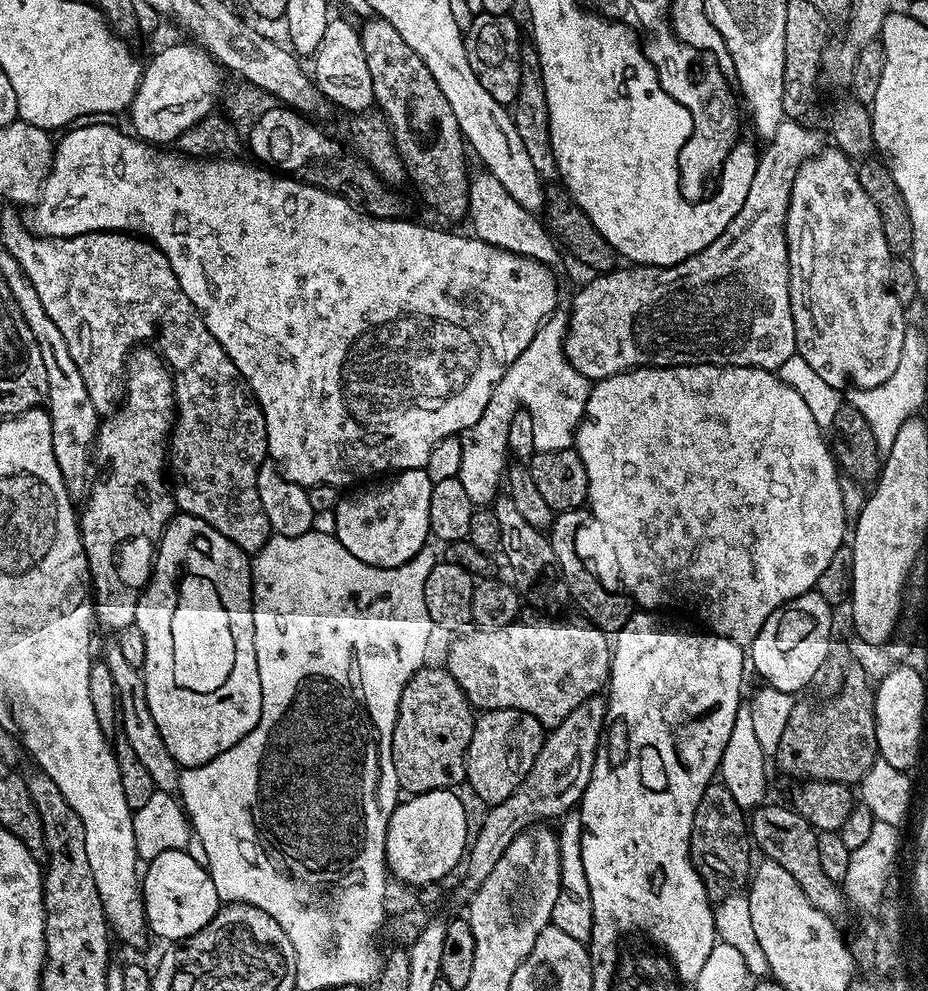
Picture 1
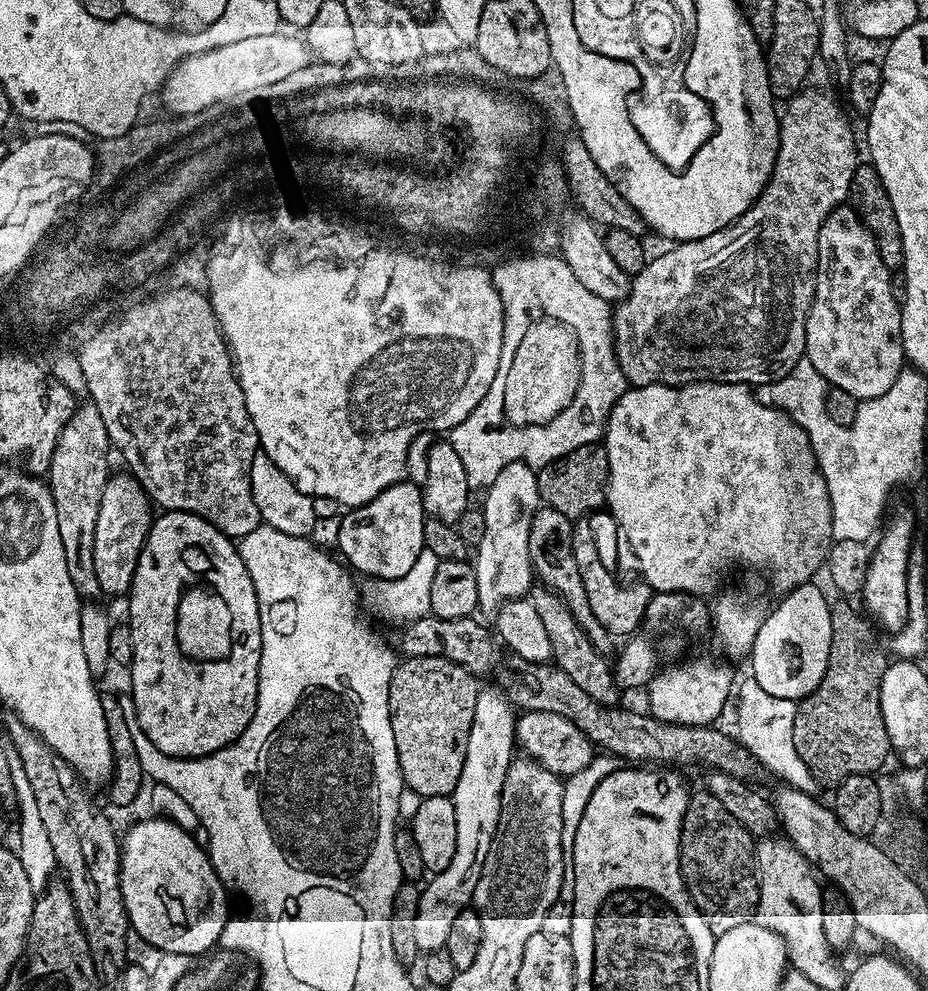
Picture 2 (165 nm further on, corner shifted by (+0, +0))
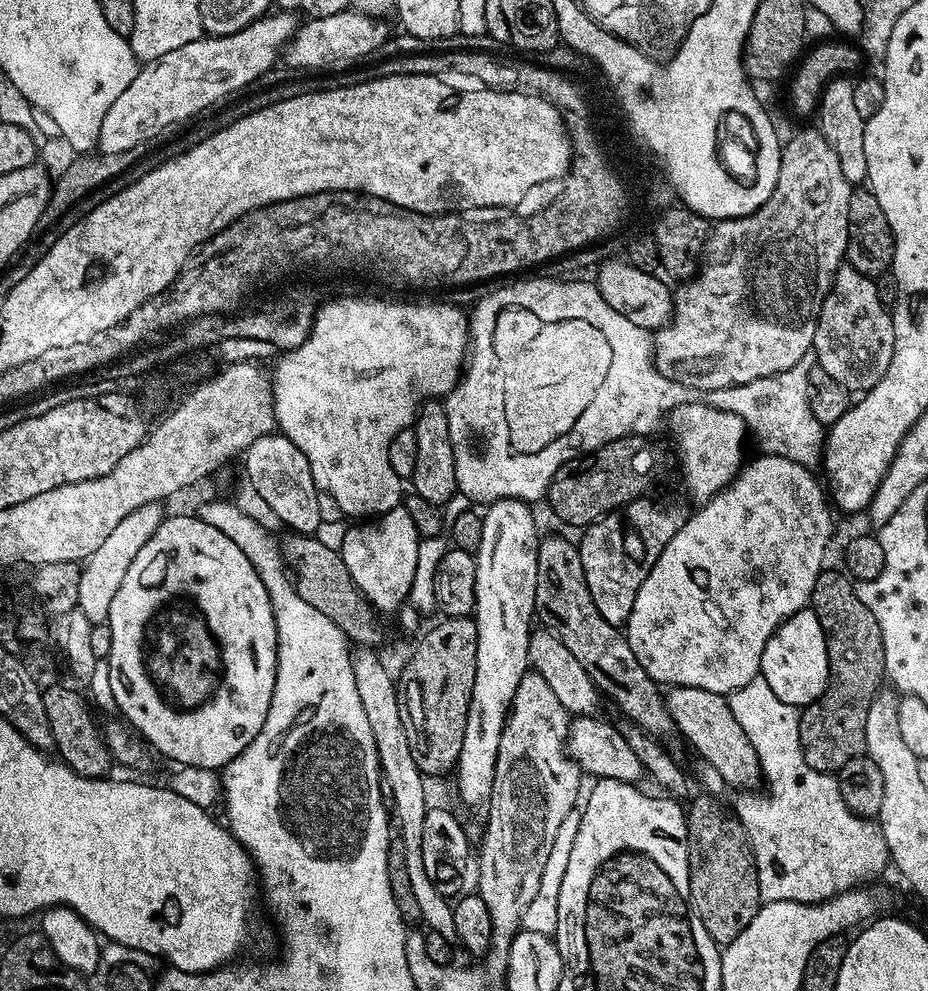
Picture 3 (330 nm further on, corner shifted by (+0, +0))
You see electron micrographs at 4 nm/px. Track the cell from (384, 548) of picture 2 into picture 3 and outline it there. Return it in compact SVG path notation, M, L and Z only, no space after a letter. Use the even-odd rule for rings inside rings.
M401 506L367 522L353 524L356 525L346 529L338 543L342 562L346 562L350 578L354 578L358 590L371 602L377 613L395 614L400 604L411 597L414 570L418 570L421 537L415 529L414 519Z

